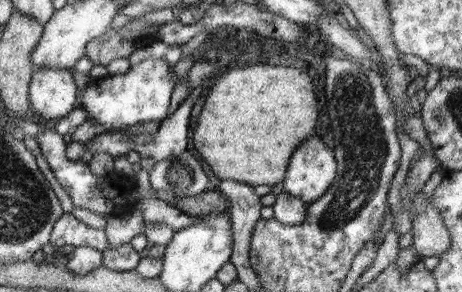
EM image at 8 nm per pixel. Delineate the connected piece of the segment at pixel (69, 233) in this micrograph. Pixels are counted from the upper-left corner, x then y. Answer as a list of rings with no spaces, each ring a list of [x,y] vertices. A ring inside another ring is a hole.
[[[66,213],[58,219],[50,243],[57,248],[62,245],[74,245],[95,248],[102,252],[109,246],[104,229],[91,228],[77,220],[71,213]]]

